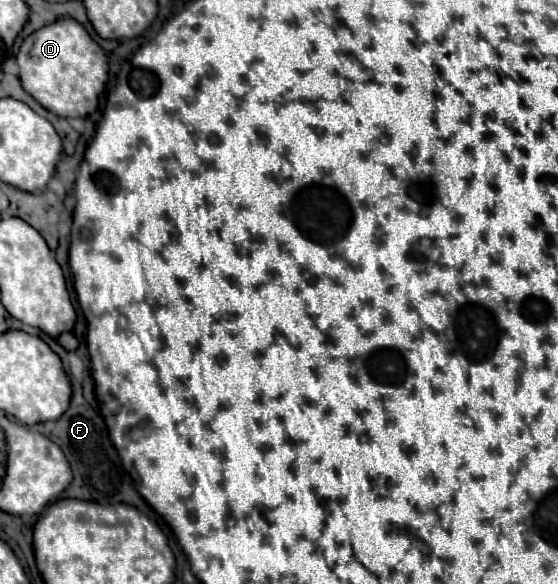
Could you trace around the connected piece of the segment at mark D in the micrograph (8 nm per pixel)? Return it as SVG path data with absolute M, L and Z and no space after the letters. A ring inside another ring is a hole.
M63 17L61 21L31 33L19 49L17 65L23 89L59 117L91 115L99 105L99 95L105 89L109 73L105 51L71 17Z

